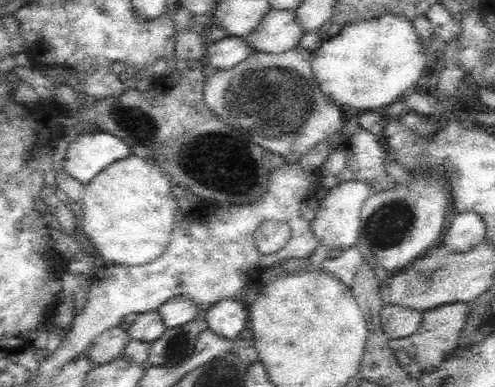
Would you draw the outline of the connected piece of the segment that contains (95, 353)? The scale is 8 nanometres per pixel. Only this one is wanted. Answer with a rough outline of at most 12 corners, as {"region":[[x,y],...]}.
{"region":[[119,325],[96,336],[85,352],[93,364],[111,362],[129,341]]}

